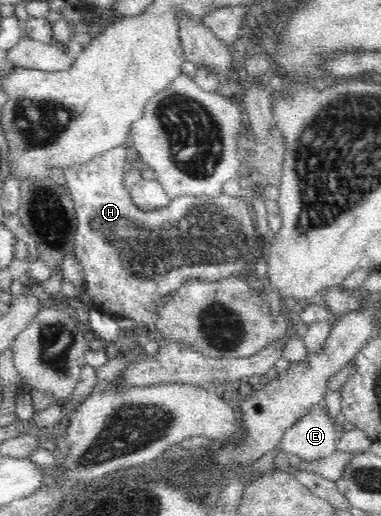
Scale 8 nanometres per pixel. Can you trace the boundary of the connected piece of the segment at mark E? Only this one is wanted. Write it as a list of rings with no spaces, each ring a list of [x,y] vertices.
[[[322,403],[314,404],[283,435],[279,446],[287,454],[297,455],[304,462],[327,458],[336,450],[341,429],[327,415]]]

